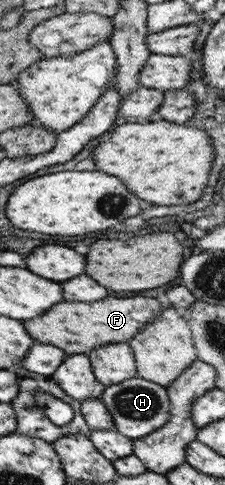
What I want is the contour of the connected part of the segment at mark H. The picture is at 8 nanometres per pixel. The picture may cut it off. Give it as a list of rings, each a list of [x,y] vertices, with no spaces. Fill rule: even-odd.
[[[132,378],[121,383],[106,386],[100,400],[105,402],[107,409],[114,418],[115,430],[129,439],[136,440],[149,436],[170,421],[171,402],[166,388],[145,378]]]

